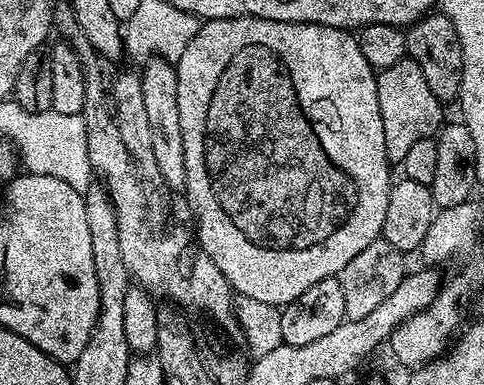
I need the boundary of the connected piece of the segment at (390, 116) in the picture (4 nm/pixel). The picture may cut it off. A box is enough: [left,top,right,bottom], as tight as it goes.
[376,56,445,163]

